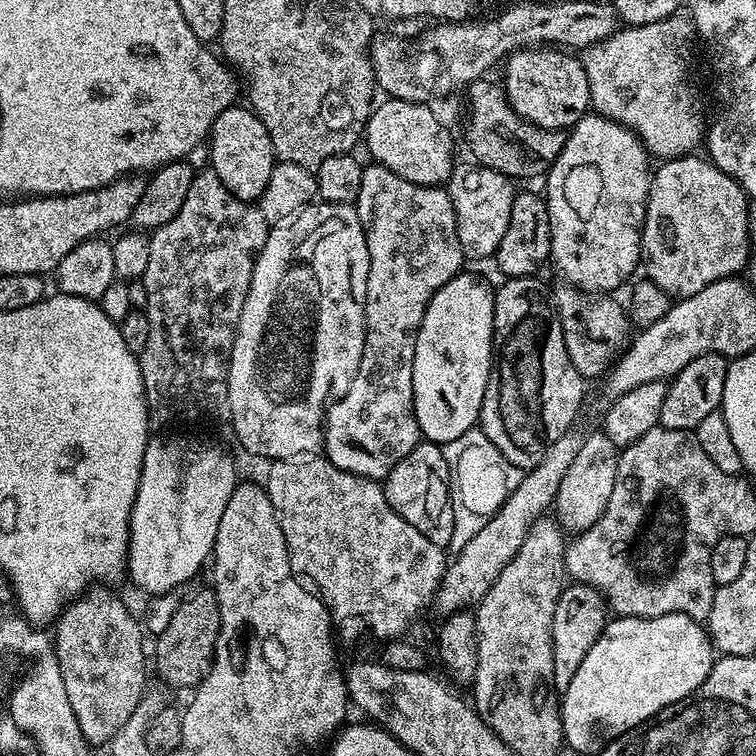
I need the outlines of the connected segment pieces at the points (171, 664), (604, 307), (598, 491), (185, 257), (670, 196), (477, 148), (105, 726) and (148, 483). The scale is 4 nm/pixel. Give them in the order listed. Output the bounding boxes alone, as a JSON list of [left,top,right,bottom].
[[154,587,220,689],[550,282,630,378],[554,430,620,534],[140,170,270,430],[640,154,750,298],[466,78,566,177],[54,586,146,746],[126,434,238,594]]

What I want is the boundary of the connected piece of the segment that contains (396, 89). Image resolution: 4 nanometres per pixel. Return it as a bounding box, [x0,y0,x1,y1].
[368,35,450,105]

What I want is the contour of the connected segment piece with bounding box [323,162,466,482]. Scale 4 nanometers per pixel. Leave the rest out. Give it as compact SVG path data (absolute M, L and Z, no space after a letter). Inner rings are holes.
M372 162L362 174L362 186L354 207L364 227L370 258L364 303L364 349L358 374L354 382L350 382L350 390L346 390L346 394L327 409L323 451L334 466L380 482L390 474L395 464L402 462L402 458L421 443L420 427L414 414L416 332L422 326L430 298L434 298L434 294L438 294L450 278L462 271L466 257L462 242L458 242L454 206L443 187L406 182L406 178L398 178L398 174L384 165Z

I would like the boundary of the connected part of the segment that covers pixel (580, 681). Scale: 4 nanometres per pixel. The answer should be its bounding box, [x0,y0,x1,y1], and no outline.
[559,614,714,754]

